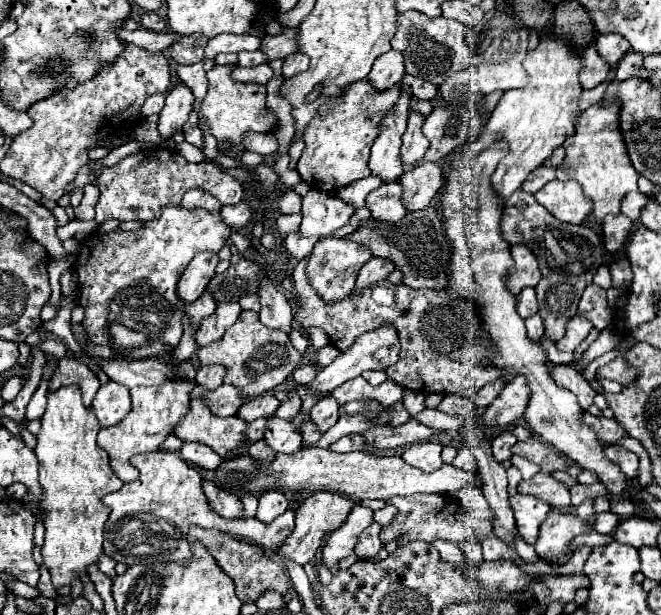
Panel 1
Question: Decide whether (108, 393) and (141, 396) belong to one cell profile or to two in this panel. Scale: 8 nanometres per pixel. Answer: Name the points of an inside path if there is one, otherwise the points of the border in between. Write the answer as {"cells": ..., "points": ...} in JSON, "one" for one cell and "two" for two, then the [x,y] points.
{"cells":"two","points":[[102,427],[115,426],[115,424],[118,424],[123,418],[127,417],[127,414],[132,410],[130,389]]}

